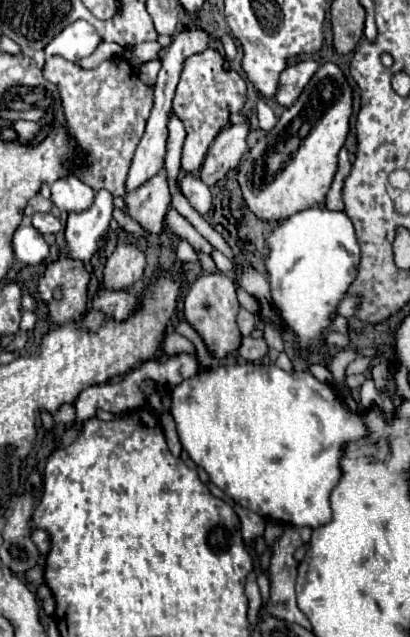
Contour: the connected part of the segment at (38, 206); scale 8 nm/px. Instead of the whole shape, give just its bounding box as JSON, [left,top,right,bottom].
[24,194,52,216]

